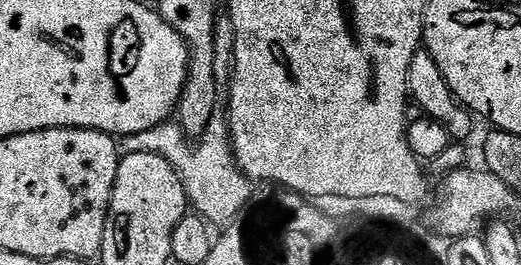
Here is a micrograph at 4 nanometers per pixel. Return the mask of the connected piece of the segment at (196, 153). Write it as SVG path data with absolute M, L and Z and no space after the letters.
M217 113L211 117L206 132L193 143L178 121L167 121L144 133L127 135L125 154L152 153L164 157L182 179L189 206L207 221L229 221L250 202L252 192L247 176L234 158L234 144L230 142L230 124L227 116Z

